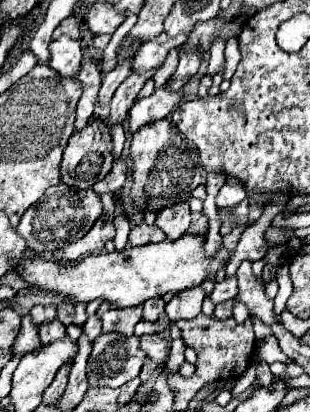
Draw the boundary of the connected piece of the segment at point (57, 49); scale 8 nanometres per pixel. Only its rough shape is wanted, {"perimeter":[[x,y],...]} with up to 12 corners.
{"perimeter":[[69,36],[49,44],[49,66],[61,76],[81,68],[81,44]]}

